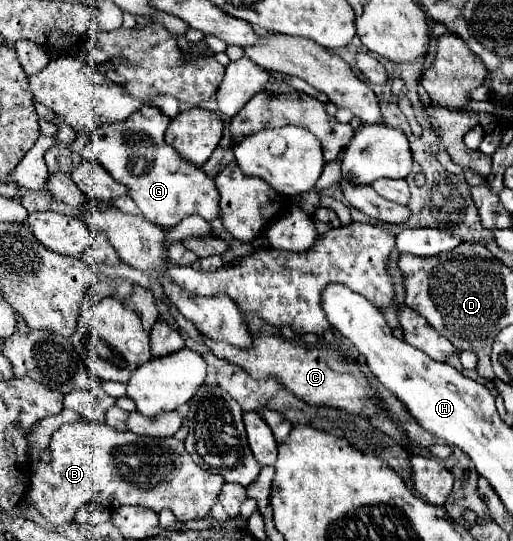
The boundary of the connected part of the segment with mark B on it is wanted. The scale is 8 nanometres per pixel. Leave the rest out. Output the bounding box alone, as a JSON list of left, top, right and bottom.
[30,419,224,525]

